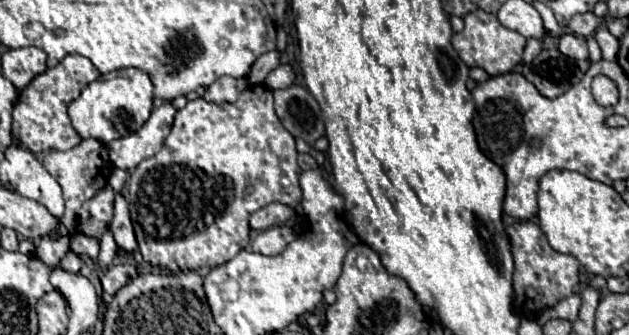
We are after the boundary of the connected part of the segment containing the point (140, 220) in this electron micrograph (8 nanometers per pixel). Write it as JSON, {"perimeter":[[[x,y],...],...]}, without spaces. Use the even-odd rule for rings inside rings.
{"perimeter":[[[250,85],[246,91],[242,91],[242,95],[234,101],[234,103],[208,103],[204,99],[196,99],[196,101],[188,101],[184,109],[178,109],[176,115],[174,115],[174,123],[170,127],[170,133],[166,135],[164,139],[164,145],[162,149],[150,157],[150,159],[144,159],[136,169],[134,173],[130,175],[130,185],[128,185],[128,191],[130,191],[130,217],[132,217],[132,223],[134,223],[134,233],[136,233],[136,241],[138,241],[138,249],[144,257],[146,263],[150,265],[158,265],[158,267],[164,267],[172,273],[178,273],[178,271],[198,271],[198,269],[212,269],[212,267],[218,267],[226,261],[230,261],[240,249],[246,249],[246,245],[250,243],[250,225],[248,225],[248,219],[254,211],[262,209],[264,205],[268,203],[284,203],[284,205],[290,205],[290,207],[296,207],[302,199],[302,191],[300,191],[300,167],[296,163],[296,157],[298,157],[298,151],[296,151],[296,141],[294,137],[282,127],[280,119],[276,117],[274,113],[274,99],[272,99],[272,91],[264,85]]]}

